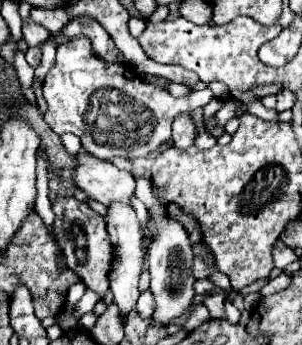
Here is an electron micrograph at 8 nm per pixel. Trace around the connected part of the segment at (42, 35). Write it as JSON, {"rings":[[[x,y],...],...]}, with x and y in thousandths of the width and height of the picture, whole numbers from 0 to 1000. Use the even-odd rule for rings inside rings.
{"rings":[[[106,55],[79,61],[73,96],[79,96],[79,113],[86,113],[93,136],[132,136],[132,130],[146,130],[146,125],[166,113],[166,90],[159,90],[152,78],[126,72],[126,67],[106,61]]]}

